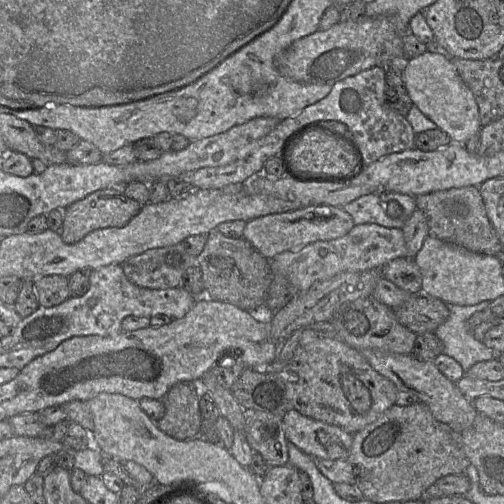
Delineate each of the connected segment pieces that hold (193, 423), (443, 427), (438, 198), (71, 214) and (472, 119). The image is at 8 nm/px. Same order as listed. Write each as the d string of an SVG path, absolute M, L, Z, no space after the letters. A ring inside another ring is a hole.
M180 382L171 387L162 399L165 413L155 422L158 428L178 440L201 436L200 394L198 382Z
M415 403L409 406L393 405L385 410L374 422L370 423L360 431L354 433L353 443L347 458L355 469L355 485L363 494L363 499L375 503L386 502L406 502L410 500L419 500L424 497L424 492L438 479L447 475L466 474L471 463L466 457L461 445L459 444L458 433L454 432L448 425L436 420L427 405Z
M477 186L437 191L415 197L417 209L423 211L429 227L428 236L472 252L496 256L502 243L489 220Z
M121 187L97 190L65 208L65 216L59 233L65 243L74 244L93 230L125 226L141 208L142 205L127 197Z
M427 50L406 60L402 77L413 105L434 122L438 129L446 132L452 142L464 144L480 132L482 126L475 97L460 78L453 63L443 55Z

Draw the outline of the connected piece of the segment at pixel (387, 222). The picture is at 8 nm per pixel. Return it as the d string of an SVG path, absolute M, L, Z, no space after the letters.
M377 193L363 195L346 204L342 209L351 216L355 225L377 224L389 229L401 229L399 225L406 221L388 216Z

